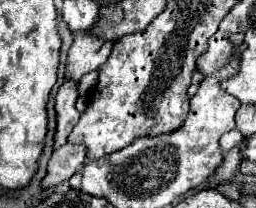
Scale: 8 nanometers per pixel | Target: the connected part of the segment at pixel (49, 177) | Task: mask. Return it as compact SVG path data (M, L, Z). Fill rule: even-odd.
M65 144L61 148L55 148L49 158L47 174L41 180L41 186L45 190L59 186L61 182L69 180L81 168L81 164L83 164L83 146Z

